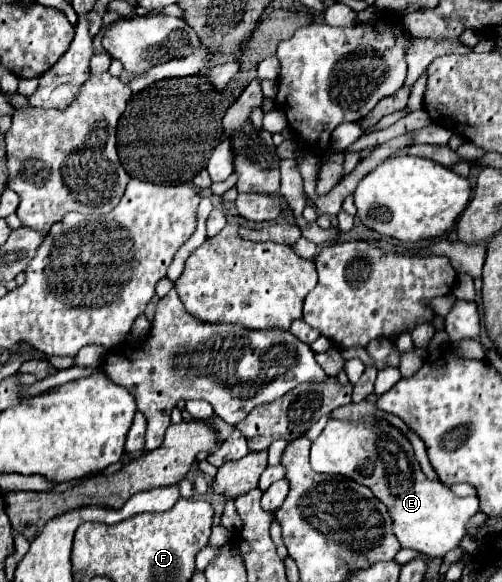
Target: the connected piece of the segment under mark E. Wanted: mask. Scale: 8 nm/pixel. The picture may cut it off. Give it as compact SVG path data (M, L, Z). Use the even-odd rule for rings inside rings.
M366 417L364 421L340 421L330 419L324 427L324 431L318 435L316 441L312 441L310 449L310 465L318 473L336 473L352 477L354 481L370 487L374 495L388 507L392 521L394 521L394 535L398 537L400 545L406 549L414 549L428 557L440 557L460 545L460 541L466 537L466 525L472 519L472 515L478 513L478 497L456 497L450 493L450 489L438 481L426 479L422 473L410 441L404 437L400 429L390 425L384 419L378 417Z

